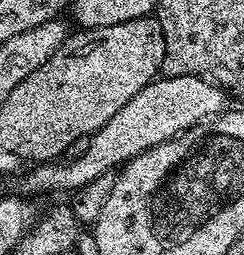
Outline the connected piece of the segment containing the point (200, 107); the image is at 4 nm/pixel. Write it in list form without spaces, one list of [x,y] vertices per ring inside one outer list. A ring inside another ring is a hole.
[[[159,76],[149,81],[140,91],[136,91],[136,95],[132,95],[132,99],[128,99],[128,103],[124,103],[124,107],[120,107],[120,111],[116,111],[116,115],[112,115],[112,119],[108,119],[104,127],[95,131],[93,137],[85,142],[86,150],[79,157],[74,157],[71,161],[55,159],[27,168],[17,178],[17,192],[34,195],[30,193],[82,189],[105,173],[113,174],[136,155],[201,125],[203,121],[219,116],[227,108],[226,101],[228,102],[227,90],[207,78]]]

